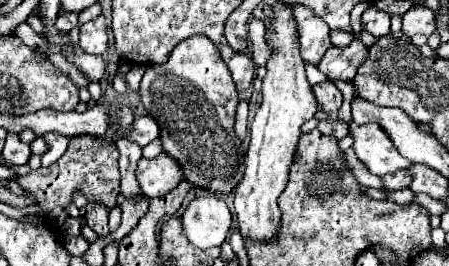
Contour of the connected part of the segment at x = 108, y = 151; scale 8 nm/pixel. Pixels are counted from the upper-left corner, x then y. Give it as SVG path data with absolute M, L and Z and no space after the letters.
M79 135L69 141L65 155L49 165L47 169L29 171L25 177L19 177L19 185L35 197L35 201L45 209L51 211L55 207L69 207L73 201L73 193L81 191L87 201L101 201L109 207L115 207L119 195L119 169L117 169L119 151L115 143L105 143L105 139L93 135Z

